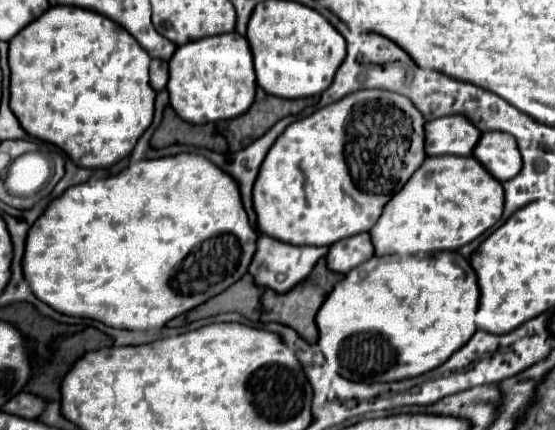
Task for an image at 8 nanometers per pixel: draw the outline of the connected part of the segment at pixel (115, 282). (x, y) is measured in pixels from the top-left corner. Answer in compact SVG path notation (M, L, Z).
M179 153L179 155L171 155L171 157L161 157L161 159L137 161L137 163L131 163L125 171L121 171L115 177L89 179L87 183L69 187L31 225L27 245L25 245L23 273L25 273L25 279L27 279L29 287L31 287L31 291L41 301L45 301L49 307L53 307L59 313L73 315L73 317L95 319L95 321L101 321L101 323L105 323L109 327L117 327L117 329L147 331L147 329L161 329L173 317L177 317L177 315L181 315L185 311L191 311L193 307L197 307L197 305L205 303L207 299L211 299L211 297L219 295L221 291L225 291L229 285L237 283L249 269L249 263L251 263L251 259L255 255L255 243L257 243L257 233L253 231L253 227L249 223L249 217L247 217L245 209L243 209L239 185L235 183L235 179L231 179L231 175L227 175L225 171L215 167L203 155Z

